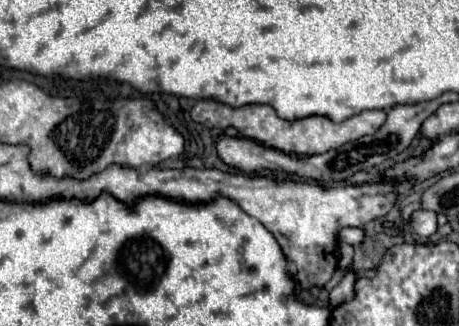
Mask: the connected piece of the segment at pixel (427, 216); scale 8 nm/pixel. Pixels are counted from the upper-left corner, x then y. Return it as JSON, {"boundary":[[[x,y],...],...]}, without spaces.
{"boundary":[[[417,210],[411,216],[411,228],[419,236],[431,236],[437,230],[437,214],[431,210]]]}

